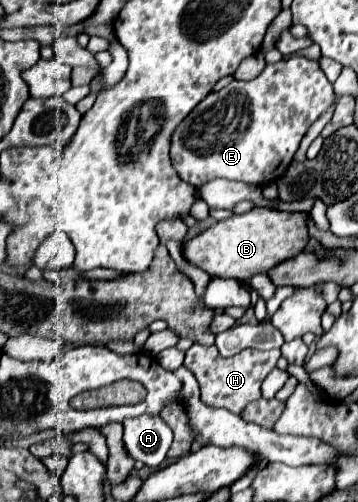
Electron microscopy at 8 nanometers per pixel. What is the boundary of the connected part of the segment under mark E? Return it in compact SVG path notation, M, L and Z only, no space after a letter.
M291 56L277 64L267 64L265 70L249 82L233 80L219 92L205 96L179 124L171 136L171 164L179 178L191 186L201 186L213 178L241 180L247 184L265 184L277 180L291 164L301 138L309 126L333 104L335 92L323 74L319 62L301 56Z

